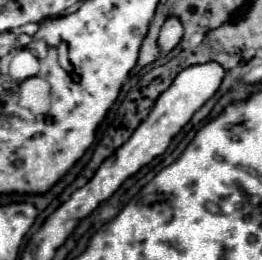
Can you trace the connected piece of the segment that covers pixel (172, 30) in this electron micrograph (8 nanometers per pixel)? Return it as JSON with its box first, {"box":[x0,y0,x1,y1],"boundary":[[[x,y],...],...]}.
{"box":[158,17,184,53],"boundary":[[[170,17],[170,19],[164,23],[164,27],[162,27],[162,31],[160,31],[160,37],[158,37],[158,47],[160,47],[160,51],[162,51],[162,53],[170,53],[170,51],[180,43],[182,33],[184,33],[182,23],[180,23],[176,17]]]}

